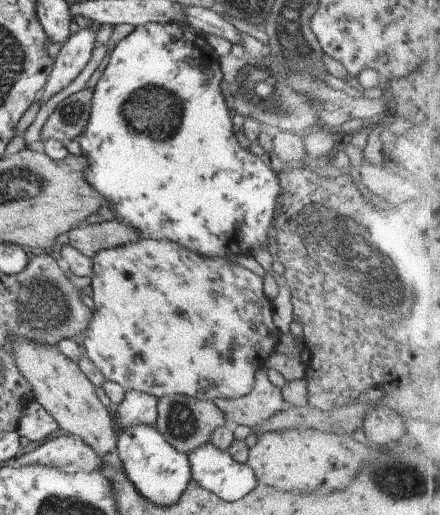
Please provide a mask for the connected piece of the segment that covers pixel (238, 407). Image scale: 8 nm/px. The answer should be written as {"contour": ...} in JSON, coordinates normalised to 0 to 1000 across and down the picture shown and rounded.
{"contour":[[[595,709],[580,726],[573,761],[550,773],[493,773],[484,779],[511,808],[541,827],[580,829],[609,816],[623,800],[623,746],[609,736],[609,715]]]}

